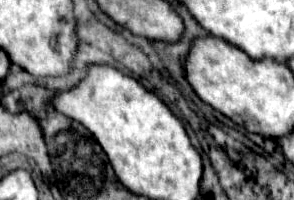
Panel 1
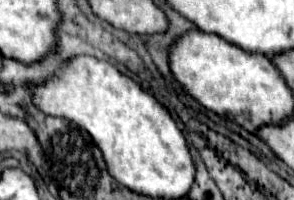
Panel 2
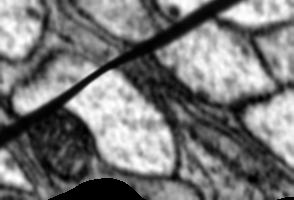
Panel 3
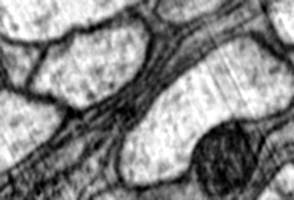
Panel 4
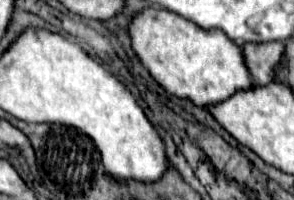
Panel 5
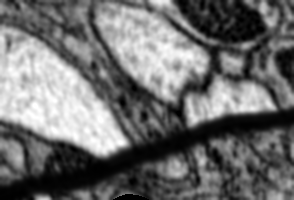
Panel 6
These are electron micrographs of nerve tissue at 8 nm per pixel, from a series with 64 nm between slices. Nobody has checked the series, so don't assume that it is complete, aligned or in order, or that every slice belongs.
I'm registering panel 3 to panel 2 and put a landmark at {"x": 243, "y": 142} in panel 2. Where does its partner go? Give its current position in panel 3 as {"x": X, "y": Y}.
{"x": 238, "y": 132}

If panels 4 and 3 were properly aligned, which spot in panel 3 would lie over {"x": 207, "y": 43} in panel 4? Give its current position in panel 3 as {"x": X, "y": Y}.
{"x": 91, "y": 52}

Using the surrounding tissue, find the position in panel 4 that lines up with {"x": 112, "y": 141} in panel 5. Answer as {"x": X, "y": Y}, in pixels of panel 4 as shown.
{"x": 181, "y": 141}

